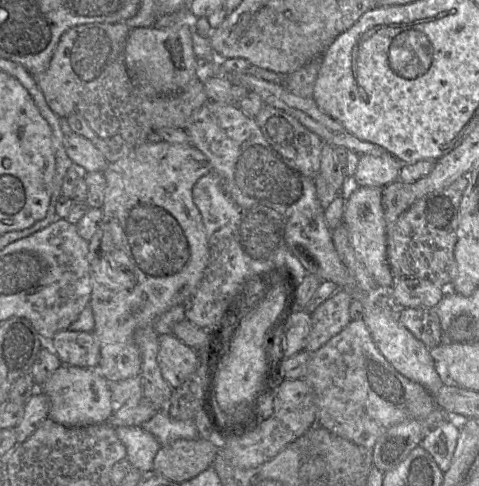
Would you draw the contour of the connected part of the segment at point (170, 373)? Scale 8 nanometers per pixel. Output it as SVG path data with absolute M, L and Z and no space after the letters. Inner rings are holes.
M173 334L158 336L157 362L165 381L173 388L180 386L196 371L197 351L180 341Z

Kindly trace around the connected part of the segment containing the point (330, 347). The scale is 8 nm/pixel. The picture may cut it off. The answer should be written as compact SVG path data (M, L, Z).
M362 319L351 320L337 335L311 353L304 380L310 386L318 409L317 425L358 446L373 449L377 439L390 427L418 419L437 426L447 414L437 407L434 397L420 384L401 375L382 355Z

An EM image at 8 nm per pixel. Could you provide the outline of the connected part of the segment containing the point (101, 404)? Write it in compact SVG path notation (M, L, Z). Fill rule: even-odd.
M62 364L41 385L40 389L49 399L48 417L66 427L81 427L108 422L114 412L110 383L91 368Z

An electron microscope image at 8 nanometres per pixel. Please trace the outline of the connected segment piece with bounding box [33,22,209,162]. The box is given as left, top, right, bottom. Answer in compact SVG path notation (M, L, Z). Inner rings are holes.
M97 22L74 26L68 29L66 32L64 32L60 37L48 68L42 73L33 75L35 82L43 92L45 100L49 105L49 107L53 110L53 112L58 117L64 117L74 133L77 133L89 139L101 151L107 162L115 162L120 158L127 156L140 144L146 142L148 134L152 131L156 131L164 127L186 129L193 121L196 113L199 111L201 106L209 100L204 90L203 83L205 79L203 77L203 73L200 72L200 66L198 67L198 76L192 79L188 84L186 84L183 88L181 88L176 92L165 95L148 95L145 92L143 92L132 80L126 68L123 58L124 47L131 30L132 29L128 25L119 22L117 23Z

